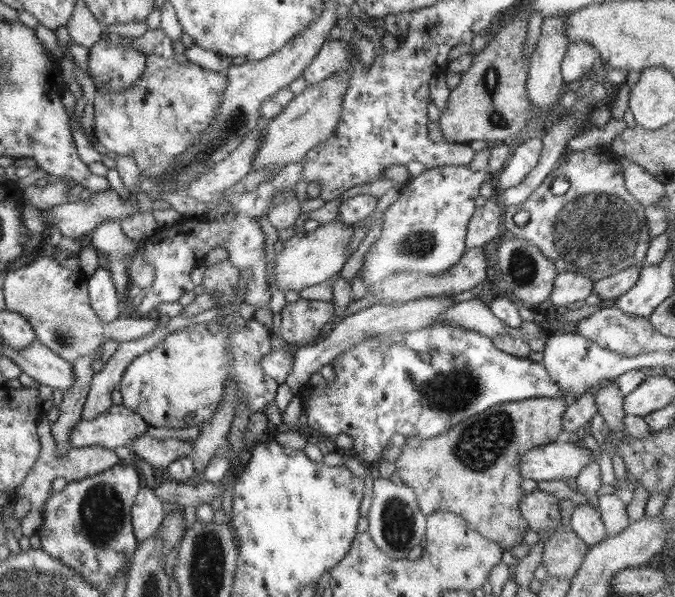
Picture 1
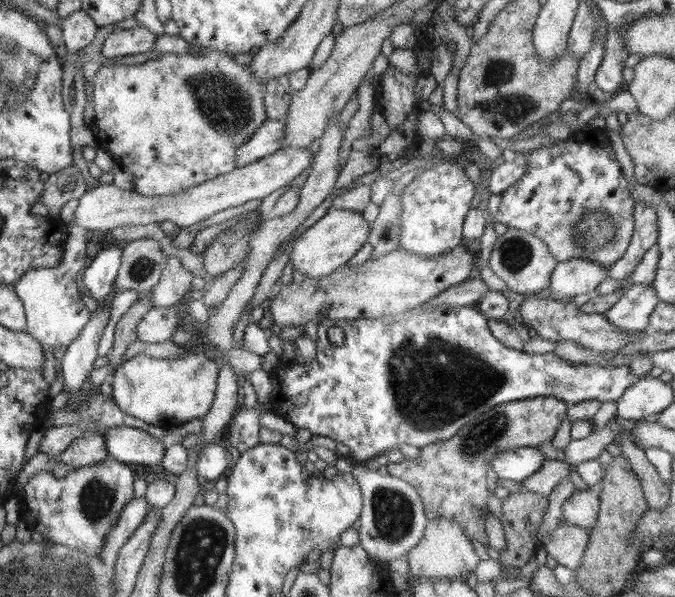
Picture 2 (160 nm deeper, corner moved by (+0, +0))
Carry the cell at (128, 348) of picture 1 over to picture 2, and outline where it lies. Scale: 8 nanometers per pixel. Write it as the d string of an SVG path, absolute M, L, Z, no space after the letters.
M148 291L140 294L129 310L122 315L115 326L113 347L108 355L109 362L116 362L116 366L120 366L126 348L138 339L137 324L150 309L151 298L150 291Z

